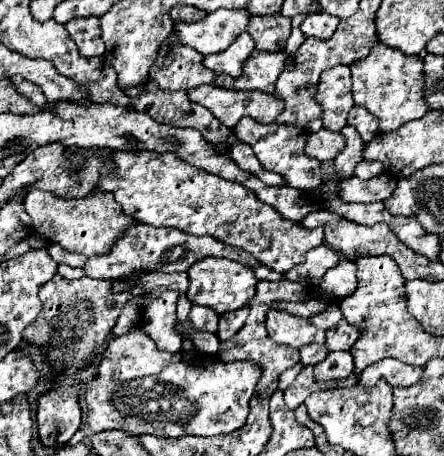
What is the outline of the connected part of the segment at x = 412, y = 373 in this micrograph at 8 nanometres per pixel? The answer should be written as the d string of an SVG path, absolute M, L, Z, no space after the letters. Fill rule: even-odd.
M385 358L368 366L361 374L356 386L371 387L381 378L385 378L393 388L395 386L411 386L421 378L423 368L413 368L395 358Z

